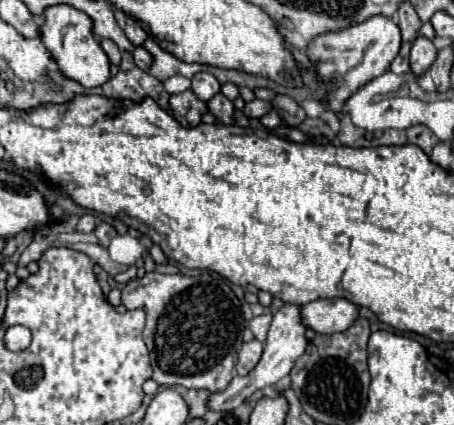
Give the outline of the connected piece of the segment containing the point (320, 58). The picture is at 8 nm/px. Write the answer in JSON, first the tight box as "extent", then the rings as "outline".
{"extent":[308,16,402,112],"outline":[[[374,16],[374,18],[368,18],[366,22],[354,26],[354,28],[348,28],[348,30],[342,30],[342,34],[324,34],[320,38],[316,38],[308,52],[312,54],[312,60],[318,64],[318,76],[322,80],[342,80],[344,78],[344,86],[334,90],[332,98],[334,100],[328,100],[328,96],[322,98],[322,102],[332,110],[332,112],[340,112],[342,110],[342,104],[346,102],[346,98],[362,84],[370,82],[372,78],[384,74],[384,70],[390,68],[390,62],[398,56],[400,52],[400,44],[402,44],[402,38],[400,38],[400,28],[394,20],[386,18],[386,16]]]}

